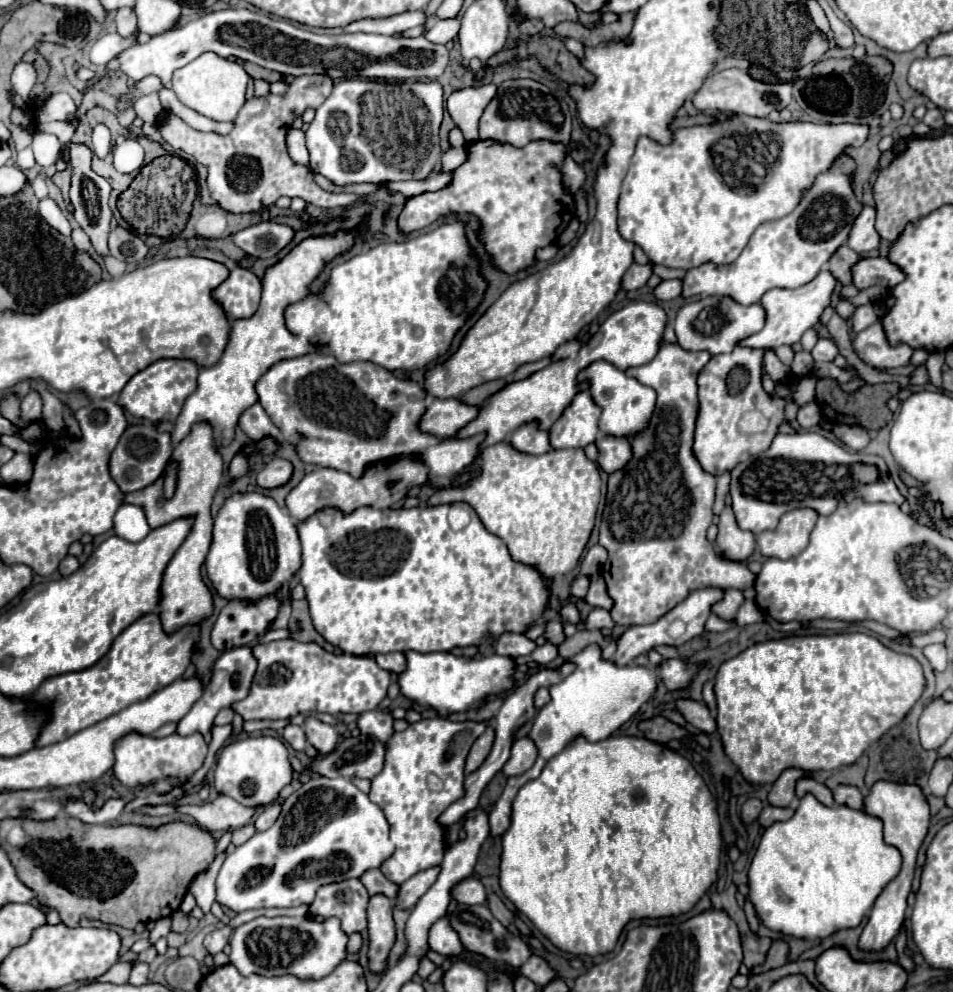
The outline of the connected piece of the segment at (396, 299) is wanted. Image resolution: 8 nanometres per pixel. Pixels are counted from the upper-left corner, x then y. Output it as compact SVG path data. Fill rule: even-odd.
M453 222L405 242L375 246L369 252L335 266L321 296L311 294L289 306L285 318L291 332L303 334L323 348L329 346L339 362L371 360L387 370L413 370L427 368L447 354L453 334L481 302L483 290L485 282L479 274L479 262L469 252L461 222Z

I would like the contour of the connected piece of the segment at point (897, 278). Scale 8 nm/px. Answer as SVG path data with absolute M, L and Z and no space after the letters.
M881 256L861 258L859 262L853 264L851 274L853 274L853 286L857 286L857 290L867 290L875 284L891 288L903 280L903 272Z

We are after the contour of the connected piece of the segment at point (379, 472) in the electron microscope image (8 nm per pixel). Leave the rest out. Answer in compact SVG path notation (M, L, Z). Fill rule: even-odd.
M417 454L395 456L389 460L379 460L375 464L369 464L361 478L353 478L351 474L345 474L345 472L333 470L333 468L315 468L299 482L297 488L291 490L291 494L287 496L287 510L293 518L305 520L313 512L327 508L327 506L339 508L345 514L349 514L361 506L389 508L395 502L399 502L401 498L405 498L413 486L421 486L425 482L429 482L429 472L427 472L425 462Z

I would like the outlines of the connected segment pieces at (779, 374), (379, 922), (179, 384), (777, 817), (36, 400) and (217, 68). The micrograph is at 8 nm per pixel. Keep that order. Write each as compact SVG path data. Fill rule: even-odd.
M765 348L765 358L763 358L763 362L765 362L765 372L771 374L771 378L775 380L775 384L785 382L791 374L791 368L785 366L775 354L769 354L769 348Z
M375 894L369 900L367 920L369 920L369 960L371 968L381 972L385 968L385 958L395 942L395 922L391 918L391 900L383 894Z
M159 360L149 368L137 372L127 382L123 392L119 394L119 404L127 408L133 416L151 422L163 422L163 420L175 422L177 414L181 414L183 410L185 398L189 398L189 394L193 394L193 390L197 388L197 374L199 368L191 360Z
M767 804L759 816L759 824L761 826L771 826L773 822L781 822L781 820L789 820L793 816L793 808L777 808Z
M29 392L23 402L21 402L21 416L25 420L39 420L41 418L41 408L43 408L43 400L37 392Z
M207 52L193 60L191 64L179 68L173 72L173 82L171 90L177 94L177 98L193 108L195 112L211 118L211 120L221 120L221 122L233 122L245 104L245 90L247 90L249 76L245 68L239 62L231 62L225 58L219 58L213 52Z

